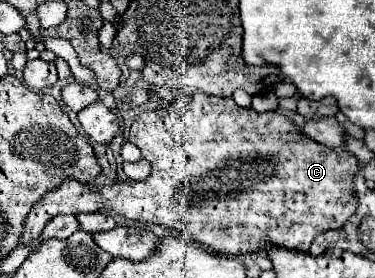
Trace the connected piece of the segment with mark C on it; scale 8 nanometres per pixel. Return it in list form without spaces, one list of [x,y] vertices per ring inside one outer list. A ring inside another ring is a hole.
[[[196,93],[196,95],[180,95],[174,97],[168,105],[164,105],[158,111],[150,111],[150,113],[140,113],[136,117],[136,121],[130,127],[130,135],[128,141],[134,143],[140,149],[142,158],[152,165],[152,171],[148,175],[148,179],[144,181],[124,181],[124,183],[112,183],[112,185],[104,185],[96,191],[92,191],[88,185],[76,181],[76,179],[66,179],[58,189],[48,191],[44,197],[40,197],[40,201],[30,209],[26,221],[24,221],[24,235],[18,239],[18,245],[30,245],[32,241],[36,241],[42,235],[42,229],[46,227],[46,223],[62,213],[92,213],[92,211],[114,211],[118,215],[124,215],[128,219],[138,219],[138,221],[148,221],[148,223],[158,223],[158,225],[166,225],[170,229],[182,231],[186,235],[192,235],[192,239],[212,247],[218,253],[226,253],[226,255],[244,255],[244,253],[254,253],[260,249],[264,239],[274,241],[280,247],[288,247],[288,249],[296,249],[296,251],[308,251],[312,241],[316,239],[316,235],[326,233],[330,229],[340,229],[344,227],[344,223],[356,213],[358,209],[358,195],[356,195],[356,187],[354,187],[354,177],[358,173],[358,161],[352,153],[348,153],[346,149],[328,149],[312,139],[308,139],[308,135],[304,135],[298,125],[294,125],[294,121],[290,121],[288,117],[280,115],[280,113],[256,113],[254,109],[242,109],[234,103],[234,99],[230,97],[214,97],[214,95],[206,95],[206,93]],[[214,193],[234,193],[232,197],[222,197],[216,199]]]

